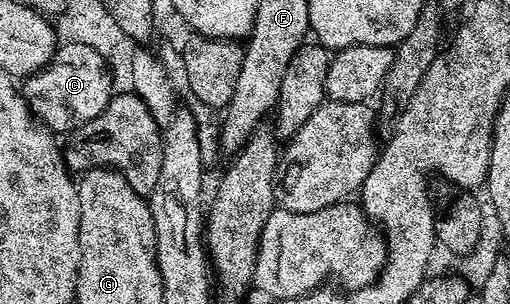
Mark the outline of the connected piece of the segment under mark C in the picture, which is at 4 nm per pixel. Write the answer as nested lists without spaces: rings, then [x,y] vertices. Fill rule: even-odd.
[[[61,42],[51,61],[23,82],[23,93],[37,121],[48,130],[72,132],[95,120],[115,93],[112,76],[103,56],[86,44]]]

